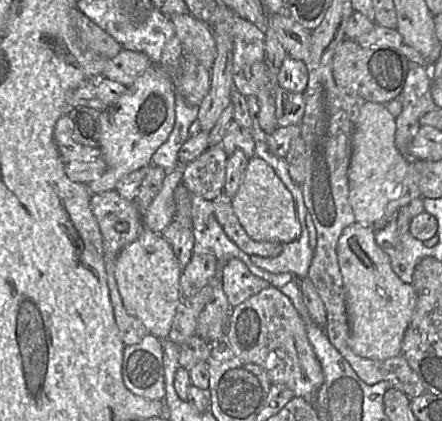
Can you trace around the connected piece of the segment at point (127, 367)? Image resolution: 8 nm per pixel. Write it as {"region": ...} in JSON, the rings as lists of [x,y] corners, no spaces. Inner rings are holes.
{"region":[[[149,334],[139,343],[125,346],[122,376],[133,394],[164,400],[163,341]]]}

